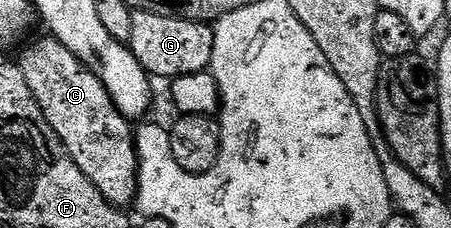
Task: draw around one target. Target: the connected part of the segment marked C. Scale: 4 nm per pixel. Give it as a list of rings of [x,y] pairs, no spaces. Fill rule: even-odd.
[[[45,36],[34,42],[22,58],[17,59],[18,67],[24,72],[24,80],[28,80],[28,88],[32,88],[32,96],[36,96],[36,104],[40,104],[40,112],[44,112],[44,120],[52,124],[52,132],[60,136],[64,148],[76,160],[76,168],[100,188],[100,196],[119,208],[133,207],[138,196],[138,147],[134,144],[136,133],[131,119],[126,118],[112,104],[112,96],[108,96],[108,88],[100,84],[100,80],[86,67],[81,60],[64,44],[60,44],[53,36]]]

